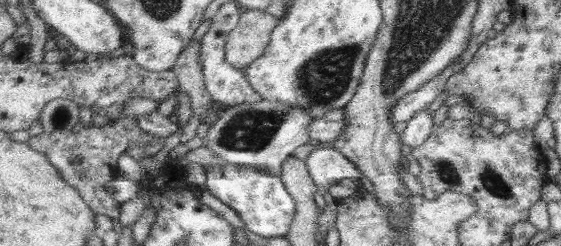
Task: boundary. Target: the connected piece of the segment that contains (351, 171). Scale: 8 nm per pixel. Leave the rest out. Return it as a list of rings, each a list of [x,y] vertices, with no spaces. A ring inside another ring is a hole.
[[[317,147],[307,160],[317,185],[329,191],[343,179],[364,177],[360,166],[351,161],[340,149]]]

